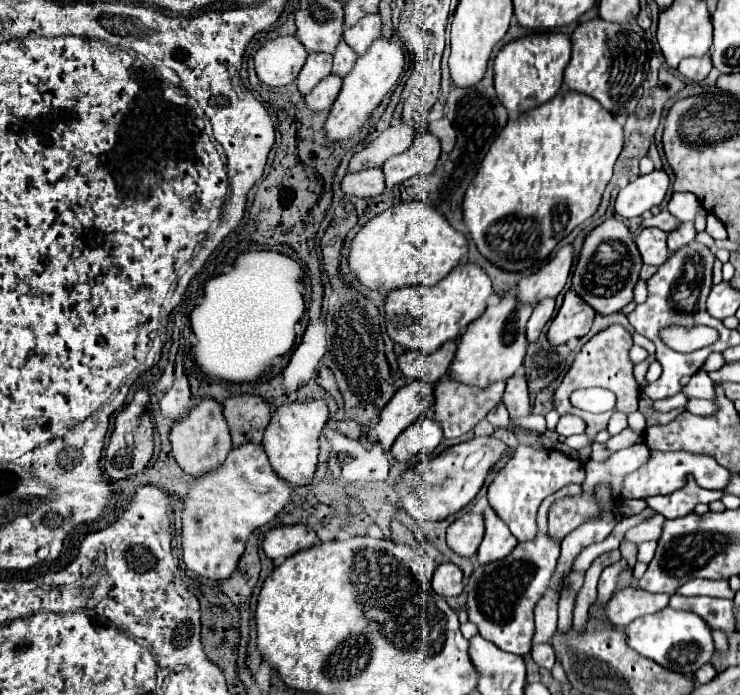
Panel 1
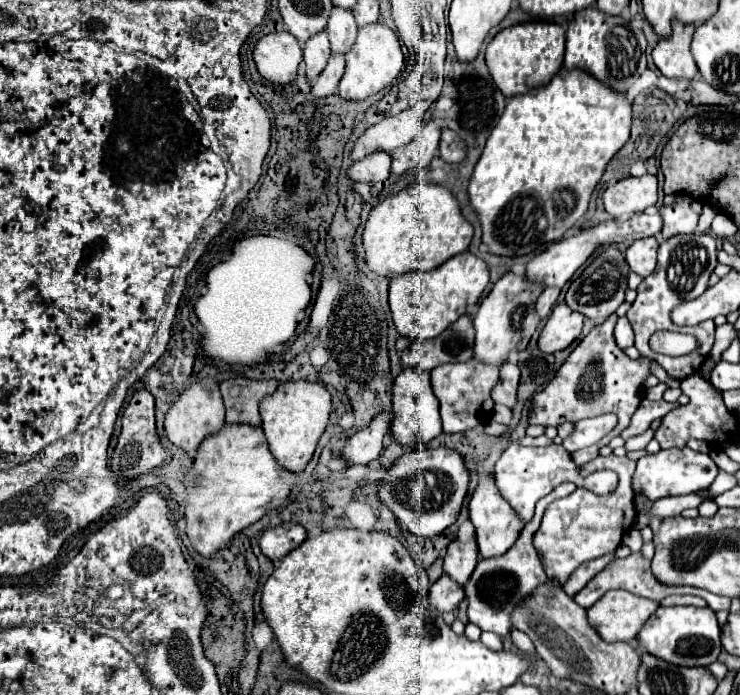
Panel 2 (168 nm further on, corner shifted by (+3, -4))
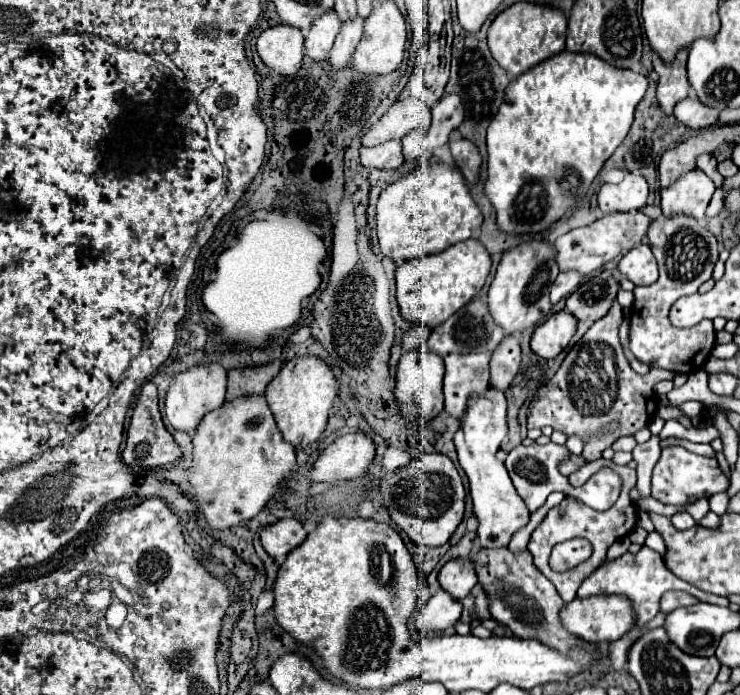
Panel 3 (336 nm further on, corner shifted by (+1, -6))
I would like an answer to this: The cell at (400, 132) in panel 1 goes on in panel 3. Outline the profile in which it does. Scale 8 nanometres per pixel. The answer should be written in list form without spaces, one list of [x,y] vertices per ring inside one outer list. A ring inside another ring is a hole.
[[[404,98],[398,100],[390,106],[390,110],[362,136],[362,146],[378,146],[388,140],[400,140],[420,124],[430,122],[430,108],[426,104],[414,100],[414,98]]]

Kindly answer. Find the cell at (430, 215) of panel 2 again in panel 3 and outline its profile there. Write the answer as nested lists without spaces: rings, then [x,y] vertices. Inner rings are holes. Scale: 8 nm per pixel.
[[[422,164],[406,178],[382,190],[376,204],[376,228],[380,252],[396,264],[424,254],[444,252],[446,248],[474,238],[482,226],[482,214],[474,204],[462,172],[456,164]]]

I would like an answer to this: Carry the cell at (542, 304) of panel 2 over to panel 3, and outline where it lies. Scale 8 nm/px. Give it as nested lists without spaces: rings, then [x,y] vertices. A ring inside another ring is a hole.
[[[576,272],[560,274],[560,276],[556,278],[556,282],[552,284],[552,292],[550,292],[550,300],[552,300],[552,304],[558,304],[564,296],[572,294],[572,292],[578,288],[580,282],[582,282],[582,276],[578,276]]]

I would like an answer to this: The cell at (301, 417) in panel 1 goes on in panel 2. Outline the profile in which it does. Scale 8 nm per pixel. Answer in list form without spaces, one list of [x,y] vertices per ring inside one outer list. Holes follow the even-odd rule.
[[[288,380],[282,382],[274,394],[260,402],[260,416],[262,428],[270,446],[270,452],[276,456],[278,464],[288,468],[290,472],[300,472],[306,468],[308,460],[314,454],[318,438],[322,436],[332,402],[330,392],[320,382],[308,380]]]

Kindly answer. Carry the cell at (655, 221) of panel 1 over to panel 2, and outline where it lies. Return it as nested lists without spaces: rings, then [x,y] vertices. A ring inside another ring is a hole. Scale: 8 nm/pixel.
[[[636,214],[628,220],[608,220],[608,222],[600,222],[596,226],[584,228],[580,230],[580,234],[562,238],[558,242],[552,242],[544,252],[540,252],[538,256],[534,256],[528,266],[526,266],[526,274],[532,282],[540,282],[544,286],[558,286],[562,288],[572,274],[592,256],[592,252],[600,246],[612,246],[612,244],[620,244],[624,240],[638,240],[638,238],[648,238],[648,236],[660,236],[662,230],[662,218],[660,214],[648,216],[648,214]]]

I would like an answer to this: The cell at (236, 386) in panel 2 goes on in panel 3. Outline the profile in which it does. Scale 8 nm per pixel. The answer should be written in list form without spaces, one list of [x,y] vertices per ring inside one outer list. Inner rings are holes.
[[[266,364],[258,368],[242,368],[242,370],[230,370],[228,372],[228,390],[226,390],[226,402],[232,402],[236,398],[244,396],[260,396],[264,394],[266,386],[274,380],[274,376],[280,372],[280,364]]]

